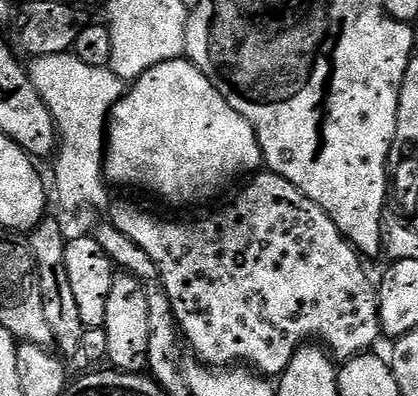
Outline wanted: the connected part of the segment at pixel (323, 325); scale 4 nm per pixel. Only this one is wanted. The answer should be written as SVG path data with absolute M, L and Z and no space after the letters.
M261 170L252 177L253 180L230 204L222 206L218 212L210 216L201 216L198 220L160 220L157 216L148 216L141 208L132 208L129 204L114 203L108 209L108 219L131 242L143 246L145 253L159 266L159 274L163 278L163 286L167 290L167 298L171 298L173 313L177 319L177 327L184 341L193 347L198 361L217 370L224 370L233 365L248 366L252 371L266 377L279 378L287 370L291 358L300 348L306 347L307 342L320 342L327 349L334 361L344 362L352 360L370 351L369 348L381 336L381 323L377 313L377 289L374 281L369 281L365 273L362 257L356 248L346 240L345 235L331 222L331 218L307 194L300 192L287 178L268 170Z

